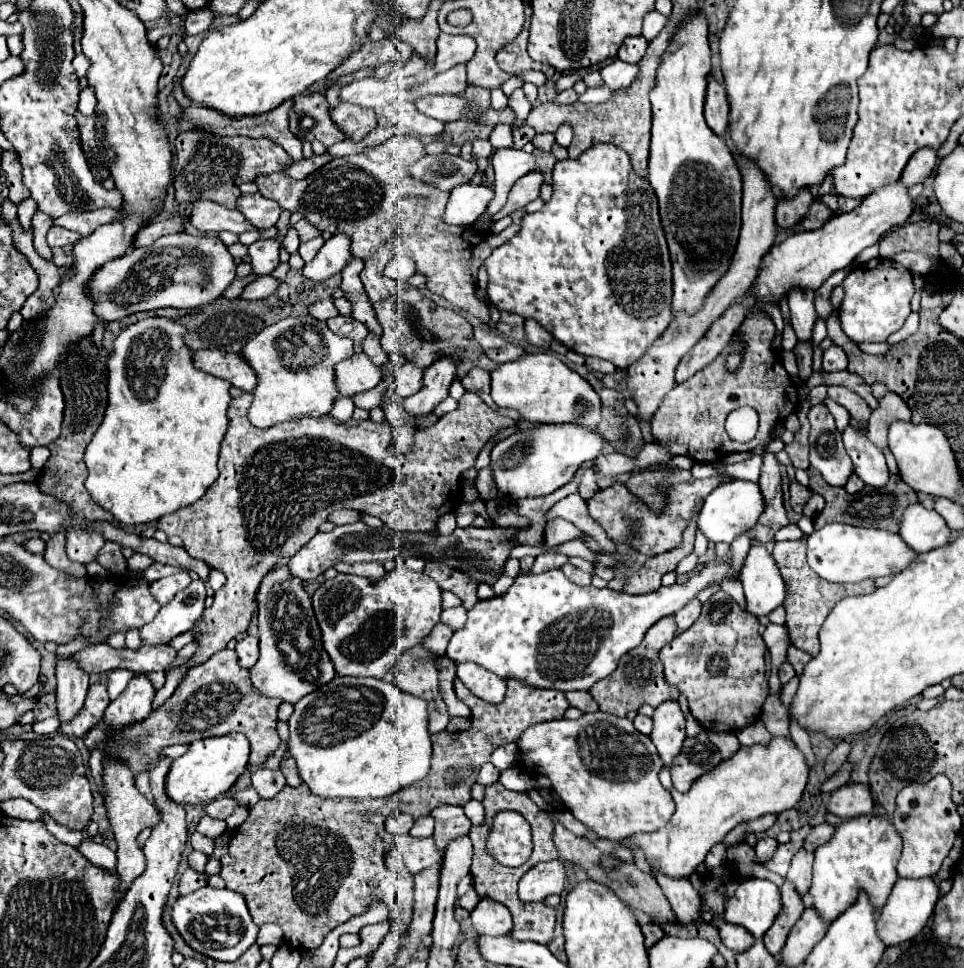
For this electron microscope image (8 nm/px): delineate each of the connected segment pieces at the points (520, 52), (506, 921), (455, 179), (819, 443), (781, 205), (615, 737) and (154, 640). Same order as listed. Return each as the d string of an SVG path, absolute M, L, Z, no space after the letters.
M526 18L526 24L522 28L522 32L514 38L514 42L506 44L504 48L500 48L496 54L496 60L506 72L510 74L516 74L520 70L542 70L548 78L554 76L554 68L552 66L546 66L546 64L540 64L540 62L534 62L528 52L526 52L526 40L528 40L528 18Z
M480 900L478 906L470 912L472 928L478 936L504 936L512 930L512 916L510 912L500 906L500 902Z
M440 154L424 156L416 166L412 166L412 176L420 178L440 190L452 190L454 186L466 184L478 172L478 164L466 162L460 156Z
M826 404L812 406L810 420L810 464L830 486L844 486L852 474L852 460L848 458L842 436L836 430L834 418Z
M802 188L798 190L798 194L794 198L780 198L776 204L776 222L780 228L792 228L798 218L804 218L804 210L808 210L810 202L812 202L812 194L810 188Z
M592 712L578 720L542 722L526 728L518 738L518 750L518 762L546 774L564 806L600 838L620 842L636 832L654 832L674 814L674 800L658 780L662 762L656 746L636 732L628 718Z
M194 580L190 586L180 590L172 602L162 606L148 626L142 626L140 638L148 644L166 644L168 638L190 630L204 612L202 598L206 598L206 584L204 580Z

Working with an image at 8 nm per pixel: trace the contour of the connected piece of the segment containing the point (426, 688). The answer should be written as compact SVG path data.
M422 644L412 646L406 650L398 662L392 666L392 676L394 684L408 694L414 694L418 698L424 698L428 702L430 710L430 724L428 730L430 734L446 730L450 722L448 708L438 692L436 680L438 680L438 660L434 652L426 650Z

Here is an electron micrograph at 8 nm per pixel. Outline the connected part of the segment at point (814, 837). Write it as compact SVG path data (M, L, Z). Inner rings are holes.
M824 822L824 824L820 824L820 826L814 826L814 828L810 830L810 834L806 836L802 850L814 852L814 850L816 850L820 844L824 844L832 834L834 834L834 826L826 824L826 822Z

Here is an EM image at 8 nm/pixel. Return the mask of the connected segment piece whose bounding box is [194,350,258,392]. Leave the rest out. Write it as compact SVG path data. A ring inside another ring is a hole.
M198 350L194 352L194 364L196 368L218 376L222 380L228 380L232 386L252 392L258 384L256 372L248 362L242 358L242 354L228 354L220 350Z

